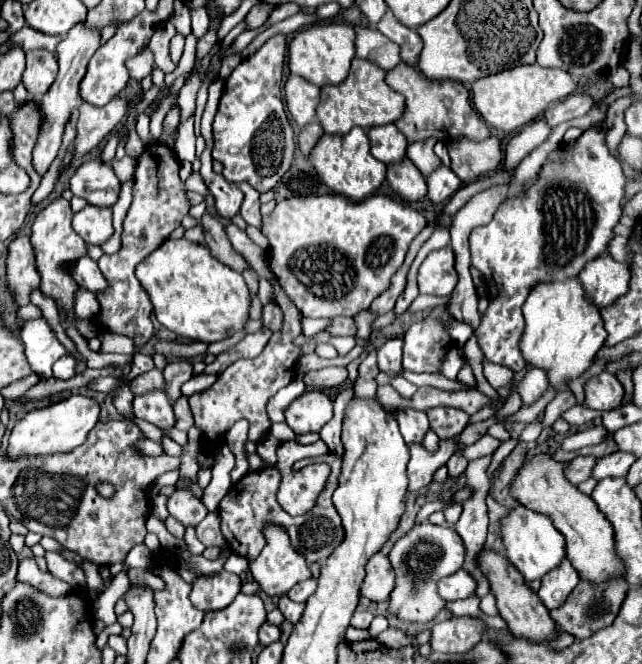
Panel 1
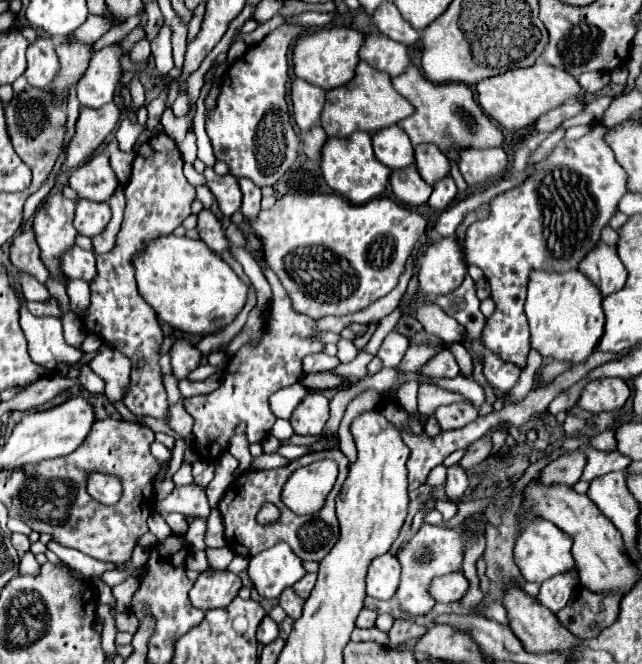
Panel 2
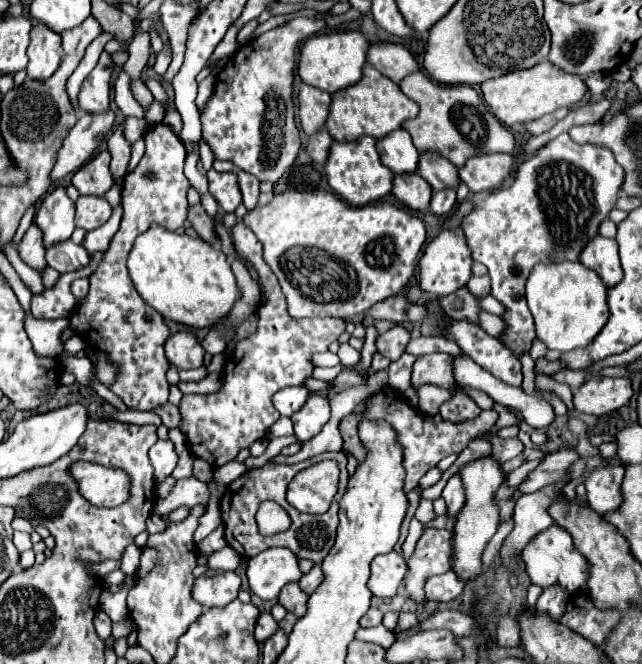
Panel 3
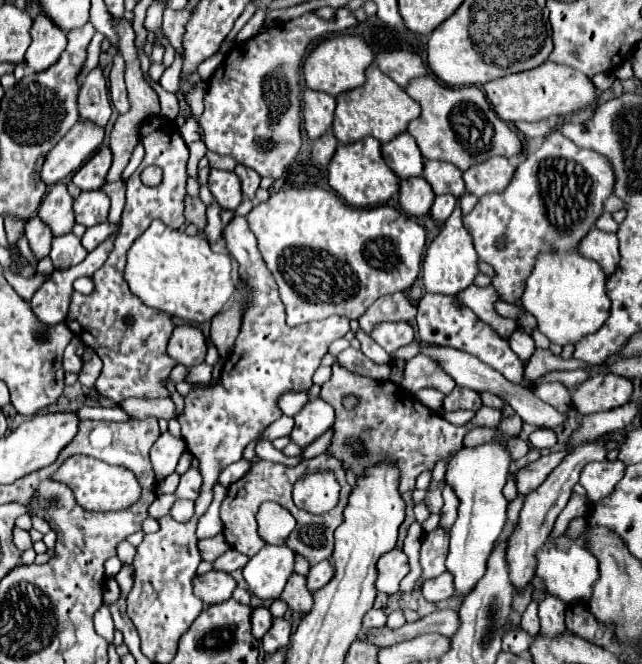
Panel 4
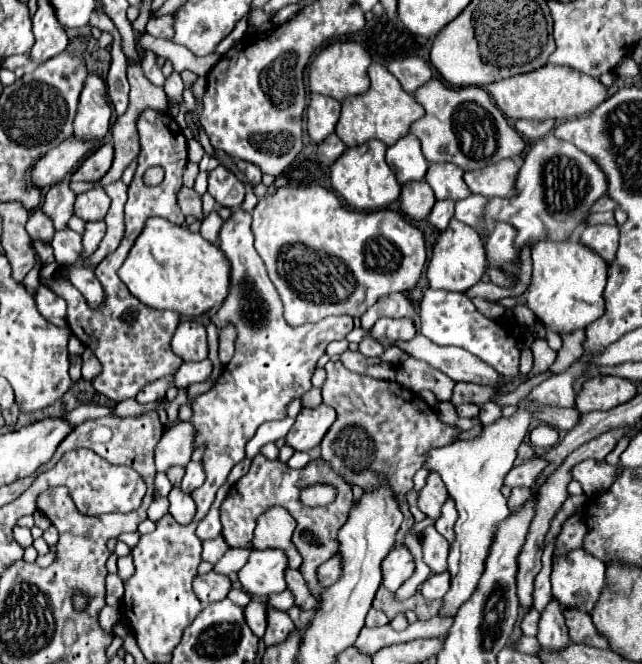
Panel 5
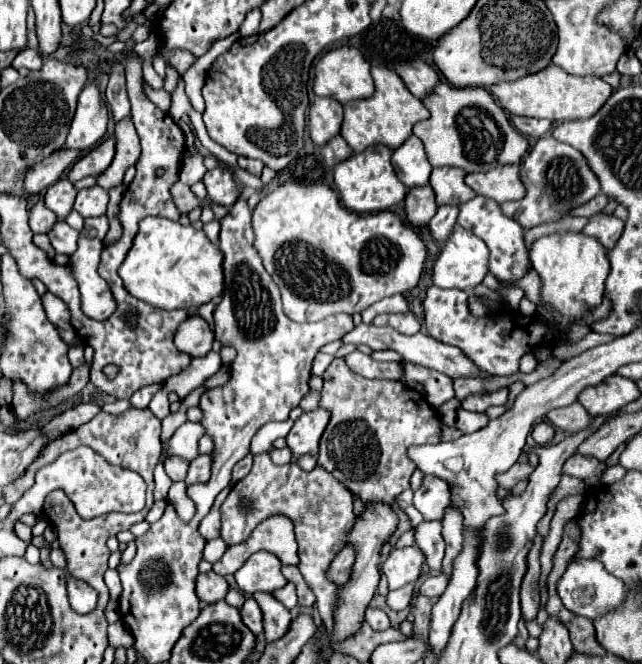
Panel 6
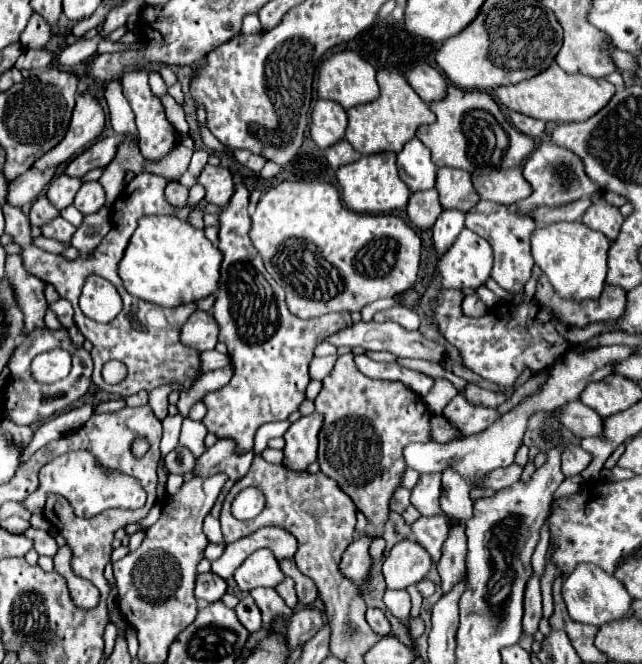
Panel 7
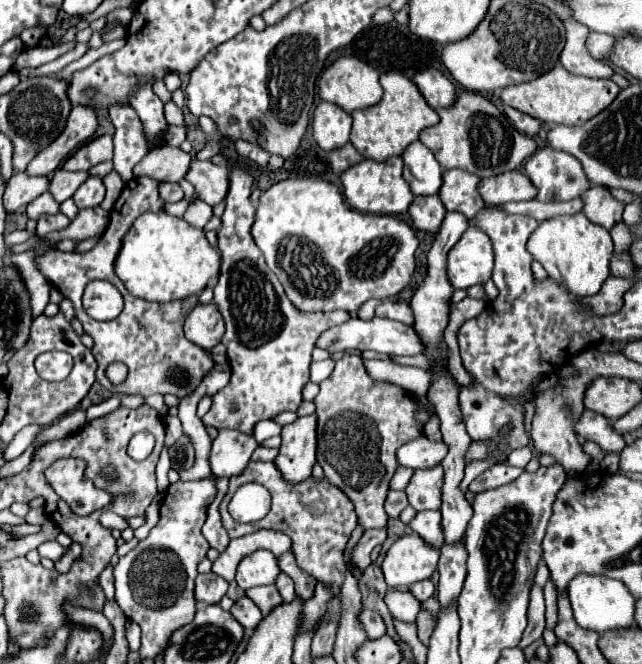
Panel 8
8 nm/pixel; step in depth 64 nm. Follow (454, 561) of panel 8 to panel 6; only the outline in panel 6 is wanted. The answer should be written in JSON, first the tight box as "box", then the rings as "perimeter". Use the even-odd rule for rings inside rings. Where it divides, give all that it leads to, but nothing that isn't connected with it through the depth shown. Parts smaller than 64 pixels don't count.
{"box":[442,508,462,578],"perimeter":[[[446,508],[444,520],[442,520],[442,536],[446,542],[446,556],[442,562],[442,572],[450,578],[454,556],[458,556],[462,548],[462,514],[456,512],[454,508]]]}

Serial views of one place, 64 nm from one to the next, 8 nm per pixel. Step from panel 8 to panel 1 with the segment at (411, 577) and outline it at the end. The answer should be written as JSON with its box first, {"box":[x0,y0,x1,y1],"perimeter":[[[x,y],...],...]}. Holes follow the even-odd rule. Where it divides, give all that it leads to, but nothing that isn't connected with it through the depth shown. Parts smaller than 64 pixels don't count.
{"box":[362,554,394,602],"perimeter":[[[374,554],[366,564],[362,596],[374,602],[384,602],[390,598],[392,590],[394,590],[394,570],[390,568],[390,560],[384,554]]]}

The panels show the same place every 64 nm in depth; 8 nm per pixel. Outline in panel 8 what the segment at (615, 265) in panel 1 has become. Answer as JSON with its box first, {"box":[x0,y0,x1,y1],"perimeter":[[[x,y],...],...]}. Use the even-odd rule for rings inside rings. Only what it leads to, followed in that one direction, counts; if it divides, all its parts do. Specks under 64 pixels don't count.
{"box":[582,186,624,230],"perimeter":[[[592,186],[582,194],[582,202],[584,202],[584,212],[586,216],[596,222],[602,224],[604,228],[612,230],[614,224],[618,224],[622,220],[622,212],[624,212],[624,202],[616,200],[608,188],[602,186]]]}

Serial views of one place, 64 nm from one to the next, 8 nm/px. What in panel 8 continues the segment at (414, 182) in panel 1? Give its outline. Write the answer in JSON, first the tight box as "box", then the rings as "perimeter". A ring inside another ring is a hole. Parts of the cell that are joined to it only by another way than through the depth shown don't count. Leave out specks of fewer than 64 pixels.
{"box":[410,194,446,234],"perimeter":[[[436,194],[434,196],[418,196],[418,198],[414,198],[414,202],[410,206],[410,216],[412,216],[414,226],[418,230],[430,232],[430,234],[436,234],[440,230],[444,214],[446,214],[446,208]]]}

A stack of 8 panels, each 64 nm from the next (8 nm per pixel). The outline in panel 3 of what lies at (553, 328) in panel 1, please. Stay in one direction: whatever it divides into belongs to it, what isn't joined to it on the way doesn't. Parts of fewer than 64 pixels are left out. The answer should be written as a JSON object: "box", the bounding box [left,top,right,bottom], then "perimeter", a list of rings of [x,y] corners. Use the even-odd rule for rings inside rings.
{"box":[526,260,610,352],"perimeter":[[[580,260],[534,266],[526,282],[526,300],[536,322],[536,336],[550,350],[560,352],[568,352],[576,346],[588,346],[610,316],[606,308],[606,292],[608,290],[600,276],[592,268],[586,268]]]}

